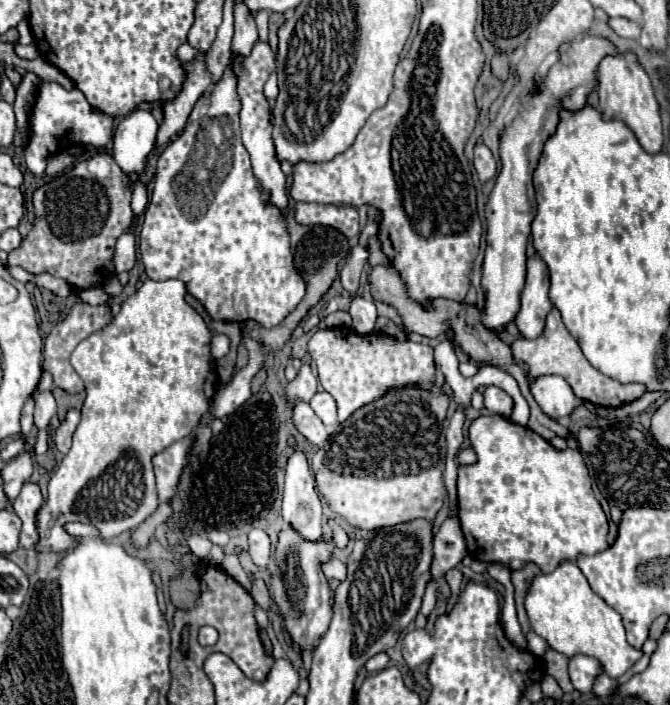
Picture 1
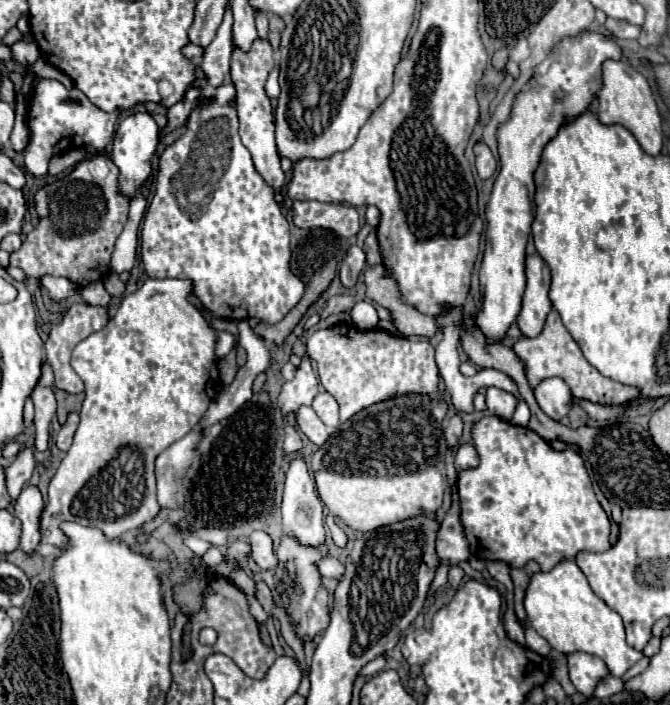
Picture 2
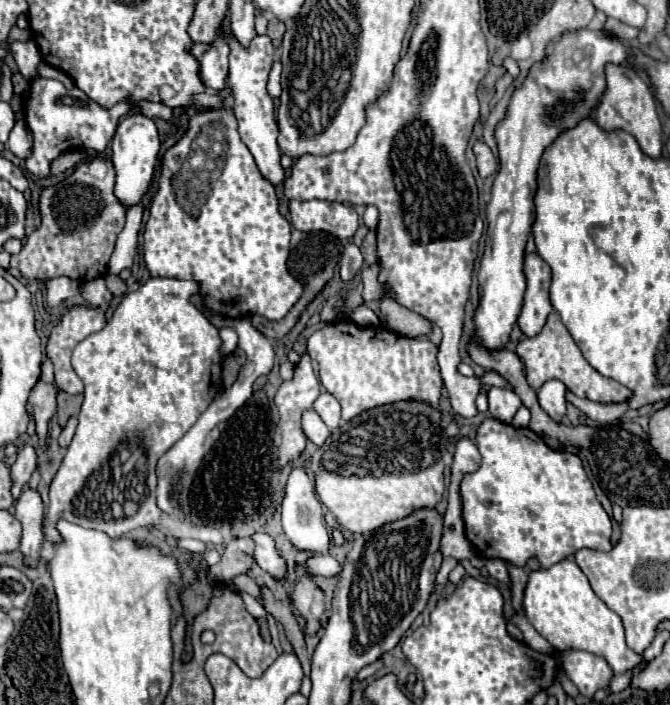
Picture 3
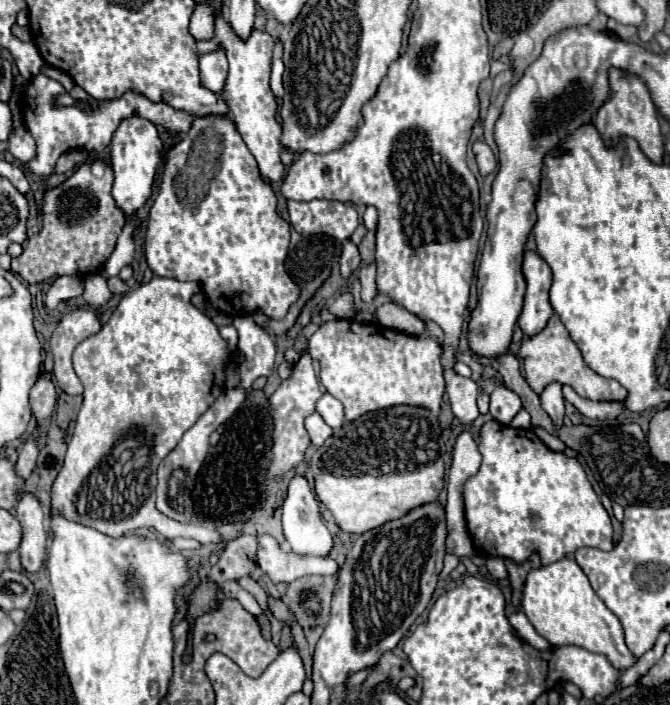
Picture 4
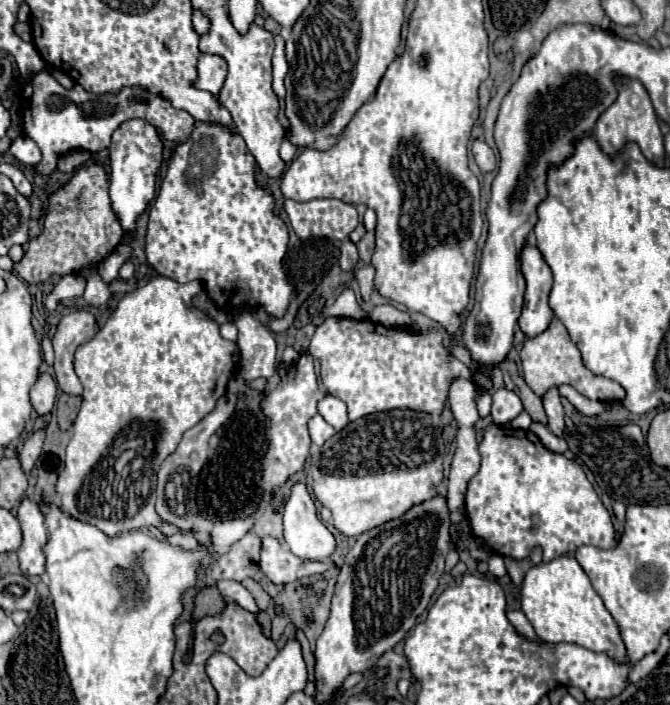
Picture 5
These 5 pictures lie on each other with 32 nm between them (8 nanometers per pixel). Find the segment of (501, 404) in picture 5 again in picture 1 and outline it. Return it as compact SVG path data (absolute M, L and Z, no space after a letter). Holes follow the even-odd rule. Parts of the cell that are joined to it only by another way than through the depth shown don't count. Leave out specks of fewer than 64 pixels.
M488 386L484 390L484 408L490 412L490 414L502 414L506 418L510 418L510 412L512 412L512 398L496 388L496 386Z

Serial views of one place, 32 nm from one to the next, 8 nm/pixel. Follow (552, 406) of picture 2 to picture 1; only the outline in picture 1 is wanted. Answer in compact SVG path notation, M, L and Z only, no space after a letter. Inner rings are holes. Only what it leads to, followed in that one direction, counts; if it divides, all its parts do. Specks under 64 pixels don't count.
M536 376L528 378L528 384L534 400L550 418L570 416L578 406L584 404L584 400L572 392L562 376Z

